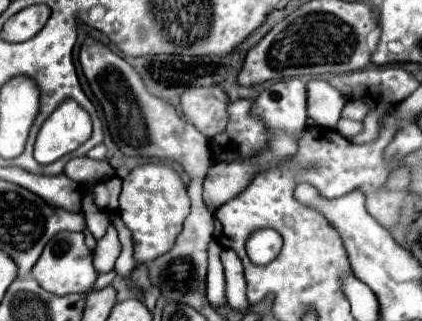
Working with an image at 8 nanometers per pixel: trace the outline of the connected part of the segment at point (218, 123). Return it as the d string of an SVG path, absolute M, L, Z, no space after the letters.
M219 86L187 88L181 96L181 112L203 136L213 138L227 126L227 94Z

